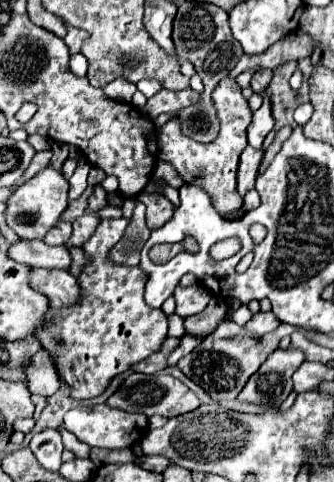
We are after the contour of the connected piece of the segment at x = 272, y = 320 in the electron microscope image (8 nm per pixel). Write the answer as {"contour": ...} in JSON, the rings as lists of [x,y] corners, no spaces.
{"contour":[[[272,311],[258,312],[258,314],[254,314],[254,316],[244,324],[244,328],[246,328],[250,334],[262,336],[275,330],[279,324],[280,321]]]}

